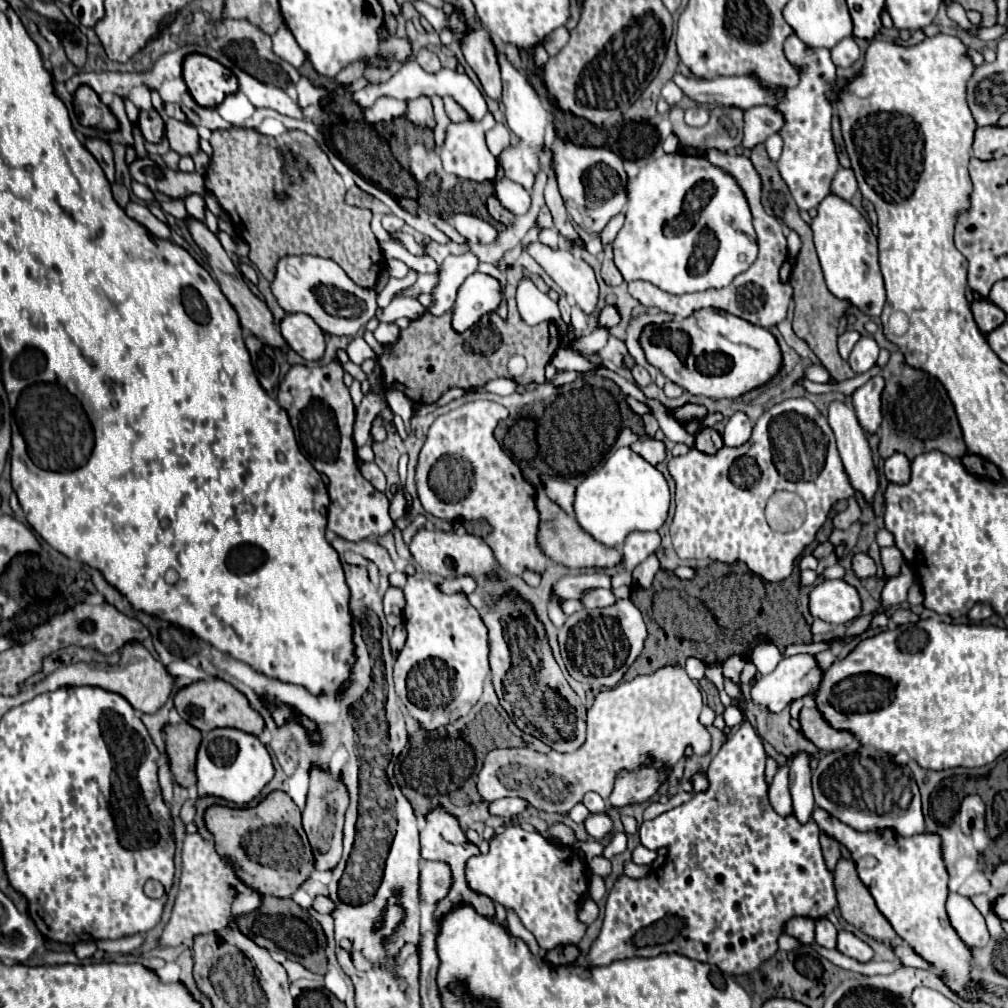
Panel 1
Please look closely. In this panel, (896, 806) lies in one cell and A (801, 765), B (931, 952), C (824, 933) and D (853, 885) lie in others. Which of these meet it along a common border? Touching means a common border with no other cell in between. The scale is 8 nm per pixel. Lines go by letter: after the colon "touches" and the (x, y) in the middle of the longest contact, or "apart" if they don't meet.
A: touches (812, 789)
B: touches (867, 831)
C: apart
D: apart

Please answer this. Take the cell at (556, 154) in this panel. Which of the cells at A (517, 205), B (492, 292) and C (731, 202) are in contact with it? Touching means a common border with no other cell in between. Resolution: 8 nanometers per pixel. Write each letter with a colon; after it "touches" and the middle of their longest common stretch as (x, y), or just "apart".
A: apart
B: apart
C: touches (625, 194)

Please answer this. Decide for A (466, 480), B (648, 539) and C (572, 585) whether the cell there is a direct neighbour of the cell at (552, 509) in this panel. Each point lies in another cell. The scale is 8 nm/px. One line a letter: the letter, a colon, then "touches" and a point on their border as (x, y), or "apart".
A: touches (539, 528)
B: touches (622, 555)
C: touches (591, 569)

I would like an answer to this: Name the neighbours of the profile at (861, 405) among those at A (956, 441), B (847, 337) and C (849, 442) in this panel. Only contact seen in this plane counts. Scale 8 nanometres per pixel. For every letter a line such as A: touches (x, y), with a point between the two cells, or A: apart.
A: touches (881, 402)
B: apart
C: touches (858, 422)

